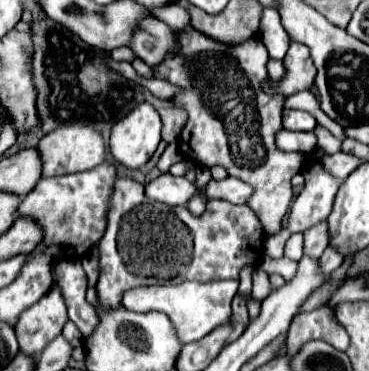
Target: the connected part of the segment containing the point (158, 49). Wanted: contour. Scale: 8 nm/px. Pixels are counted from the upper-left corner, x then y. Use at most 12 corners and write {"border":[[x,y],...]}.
{"border":[[158,18],[138,22],[128,46],[156,64],[174,44],[174,30]]}

